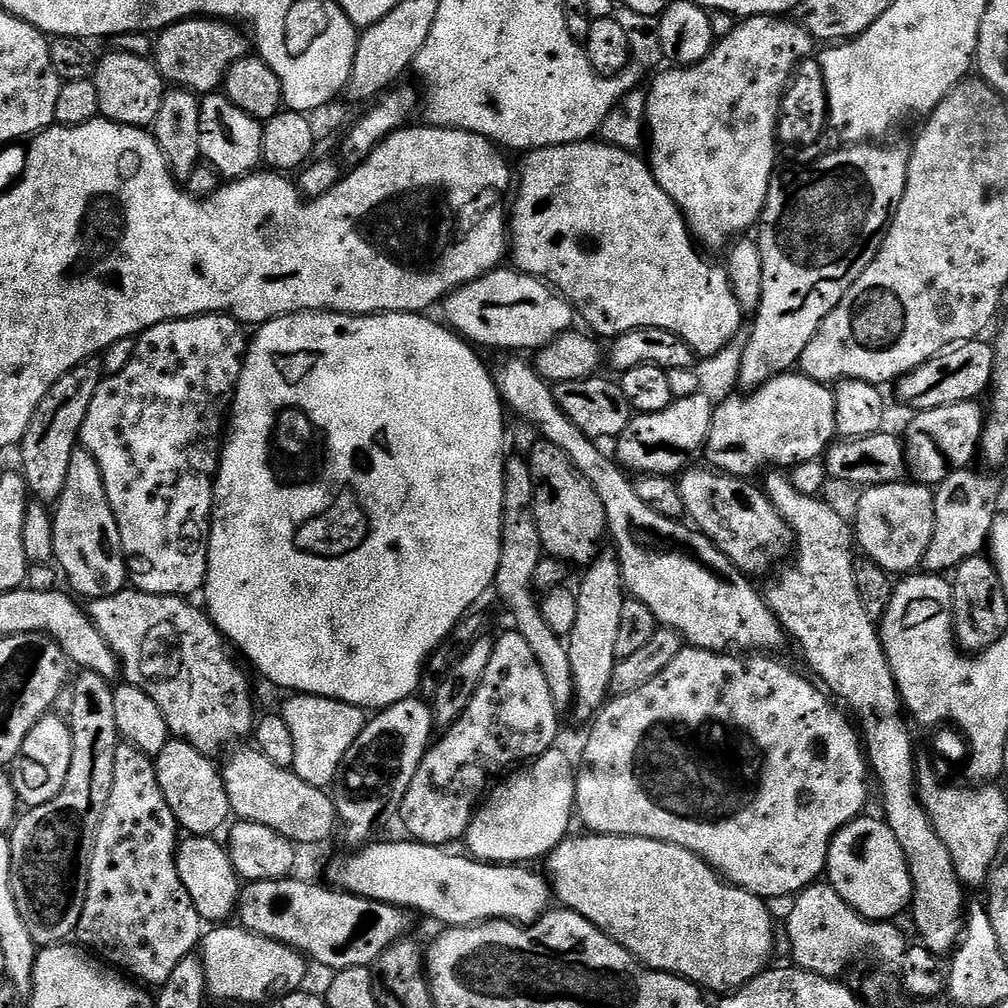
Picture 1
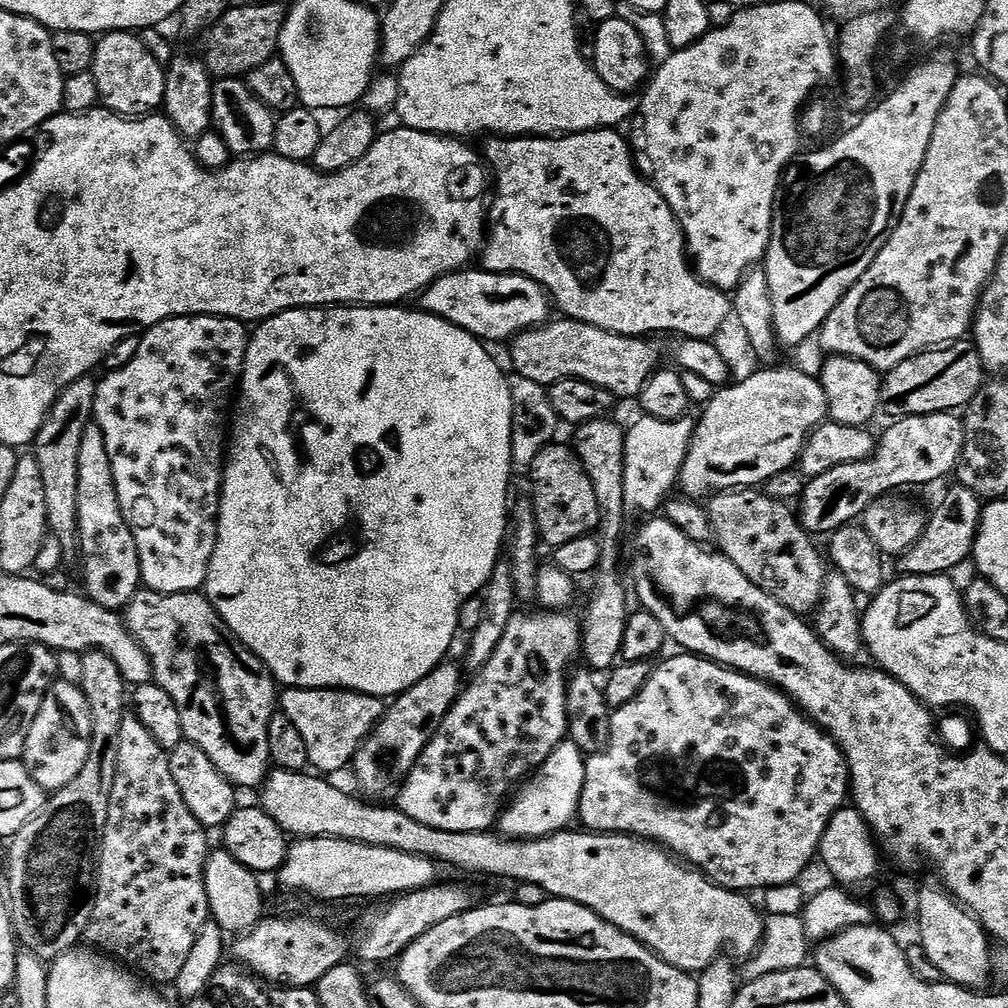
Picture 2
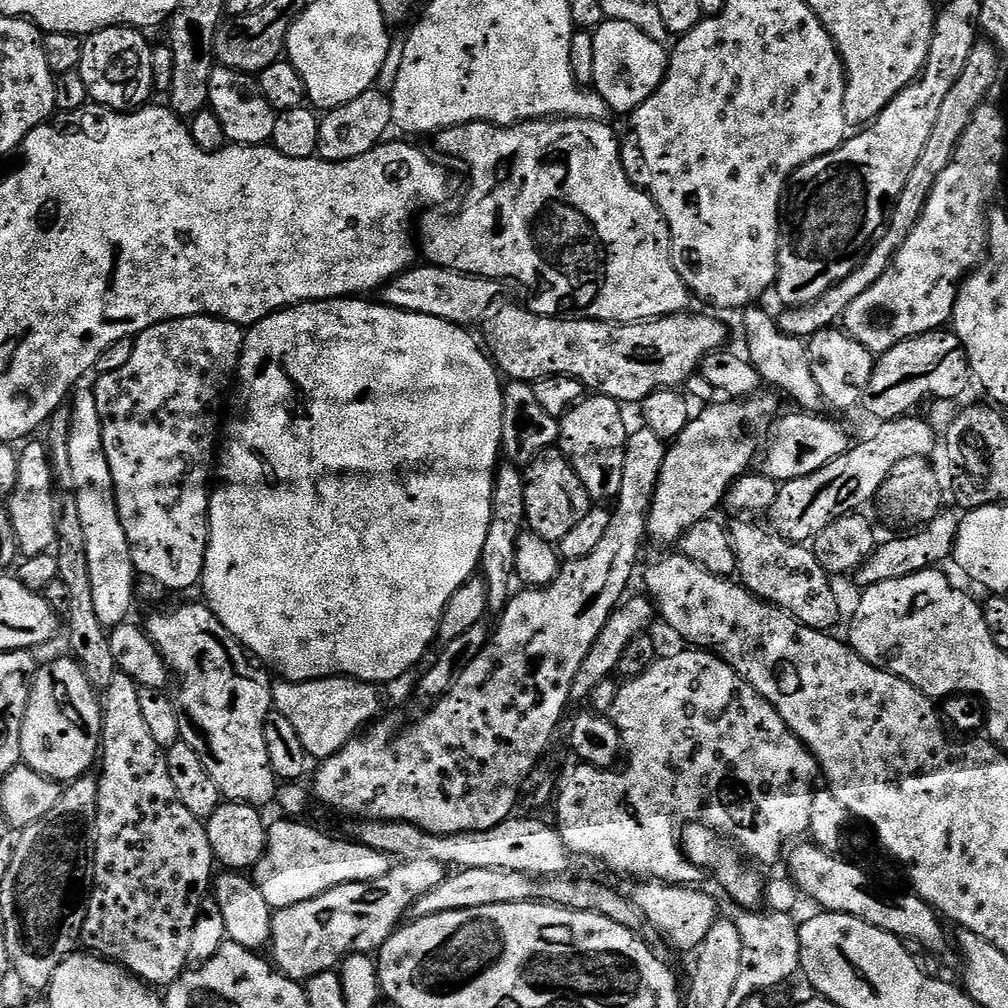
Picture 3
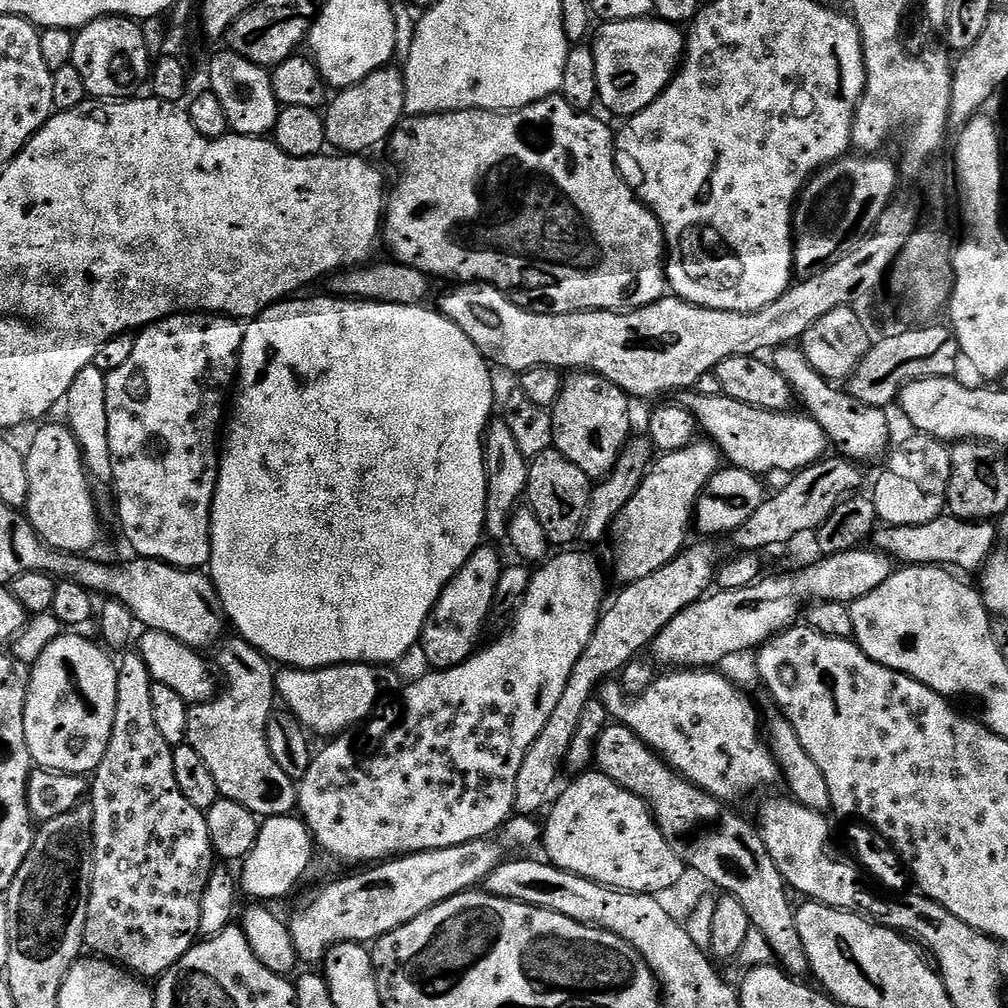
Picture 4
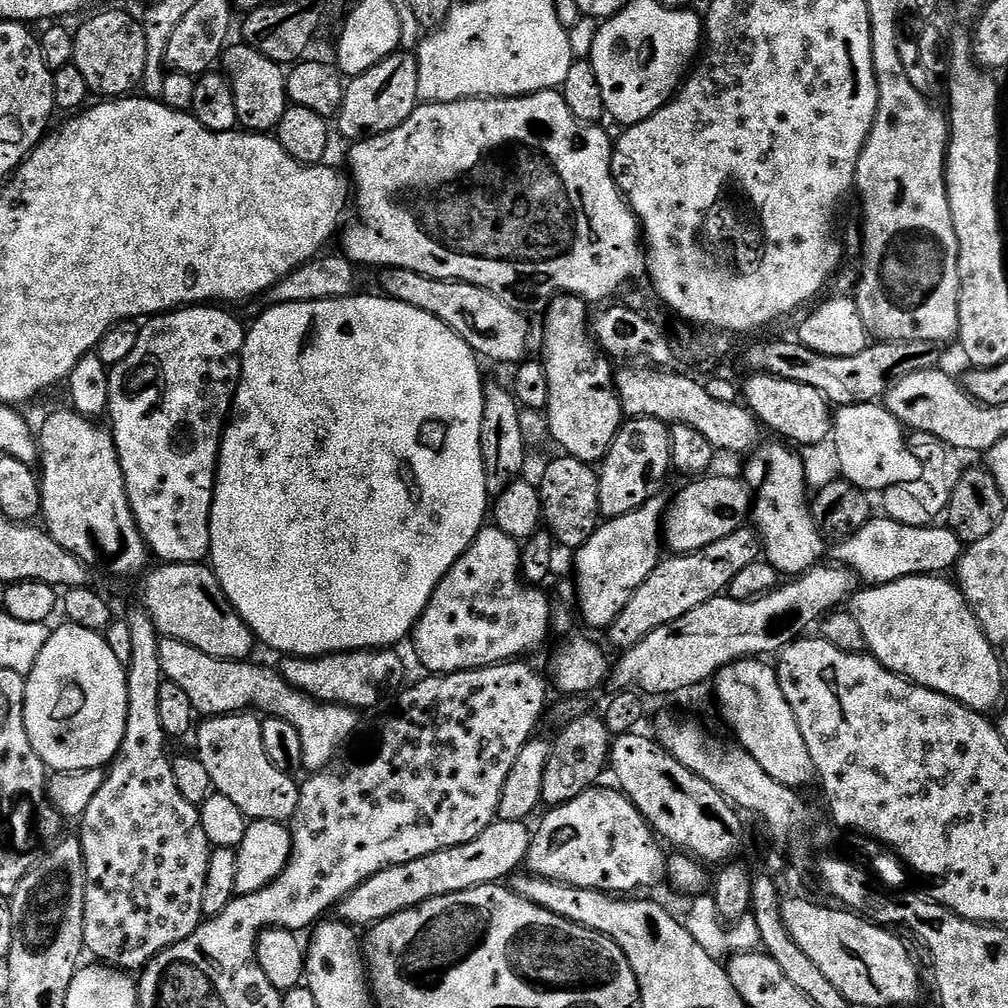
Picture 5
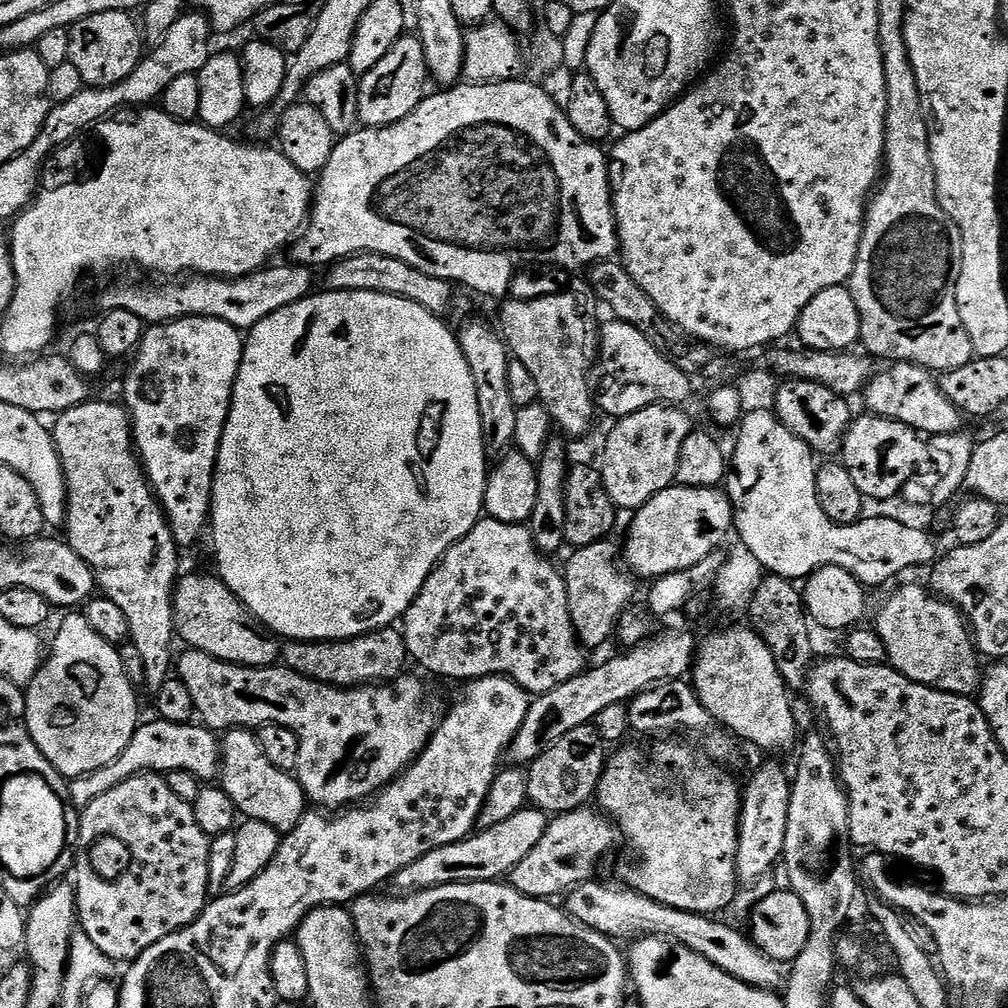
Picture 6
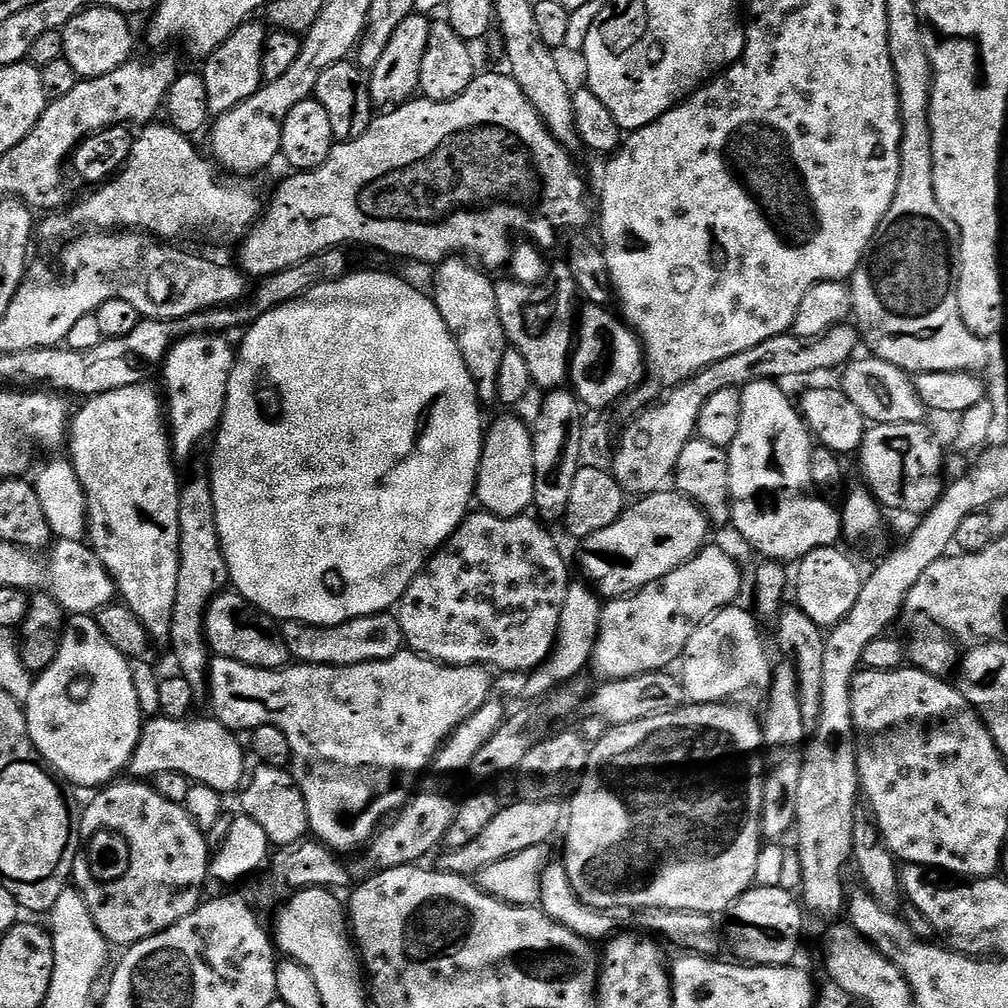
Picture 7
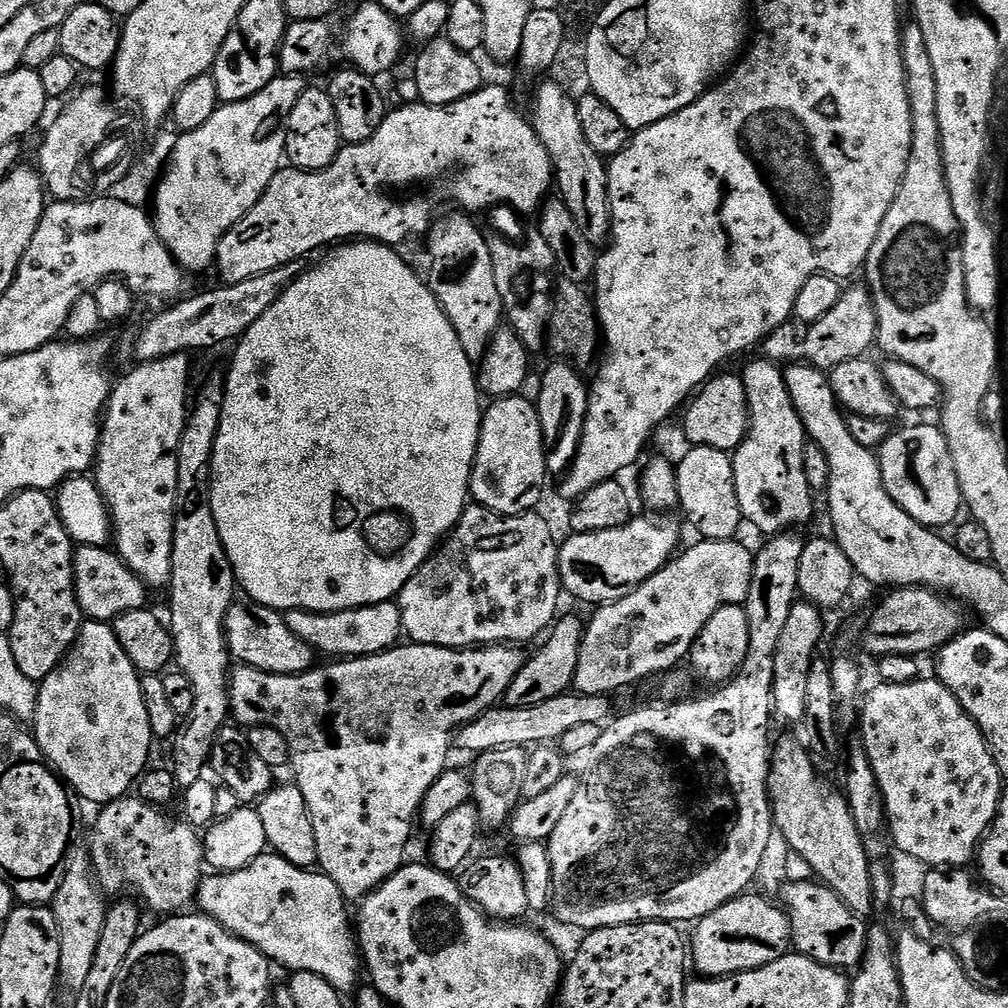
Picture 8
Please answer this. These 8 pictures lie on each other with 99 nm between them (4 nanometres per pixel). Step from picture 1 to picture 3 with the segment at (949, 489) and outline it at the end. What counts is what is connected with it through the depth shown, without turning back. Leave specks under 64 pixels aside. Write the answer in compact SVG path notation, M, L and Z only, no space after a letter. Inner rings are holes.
M941 511L932 521L919 530L913 531L913 536L896 536L893 540L877 543L870 558L861 568L856 569L854 579L860 583L861 589L878 586L878 582L890 582L898 578L906 578L910 574L926 572L940 566L944 559L953 555L956 547L956 531L960 529L960 516L957 513Z

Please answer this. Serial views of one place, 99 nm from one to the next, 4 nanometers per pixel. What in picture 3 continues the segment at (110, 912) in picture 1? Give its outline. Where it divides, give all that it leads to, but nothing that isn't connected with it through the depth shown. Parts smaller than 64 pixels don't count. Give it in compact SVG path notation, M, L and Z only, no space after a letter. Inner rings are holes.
M118 670L102 700L104 730L102 759L98 764L100 793L94 887L88 898L88 917L80 939L89 953L128 969L137 980L149 986L167 986L189 967L194 926L214 884L214 857L205 821L190 814L190 810L182 806L178 790L174 790L167 751L154 742L154 734L150 734L146 718L142 716L140 689L134 678Z

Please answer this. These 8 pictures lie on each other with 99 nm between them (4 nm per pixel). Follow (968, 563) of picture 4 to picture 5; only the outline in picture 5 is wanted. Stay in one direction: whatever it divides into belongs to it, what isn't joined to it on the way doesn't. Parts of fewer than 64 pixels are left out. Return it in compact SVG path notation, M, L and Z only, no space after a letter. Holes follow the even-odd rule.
M889 518L881 519L869 520L858 534L835 545L835 559L845 568L852 569L865 585L889 584L907 576L940 576L951 573L959 564L962 545L951 528L904 525Z

